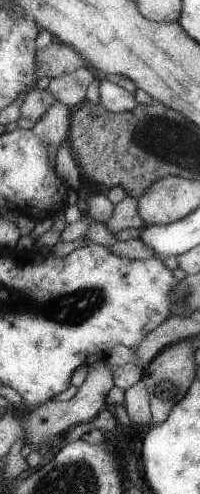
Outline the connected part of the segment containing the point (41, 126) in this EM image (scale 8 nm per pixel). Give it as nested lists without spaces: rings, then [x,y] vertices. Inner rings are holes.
[[[55,101],[32,127],[48,147],[53,147],[53,153],[59,149],[63,140],[68,137],[71,127],[71,114],[67,105]]]

